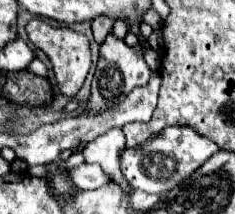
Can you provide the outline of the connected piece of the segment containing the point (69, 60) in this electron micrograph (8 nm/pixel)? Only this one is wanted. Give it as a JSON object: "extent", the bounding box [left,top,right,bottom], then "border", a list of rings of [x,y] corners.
{"extent":[27,19,91,97],"border":[[[33,19],[27,23],[27,35],[29,35],[29,41],[49,57],[59,93],[65,97],[75,97],[91,67],[89,39],[83,33],[77,33],[77,31],[65,29],[65,27],[51,27],[39,19]]]}

